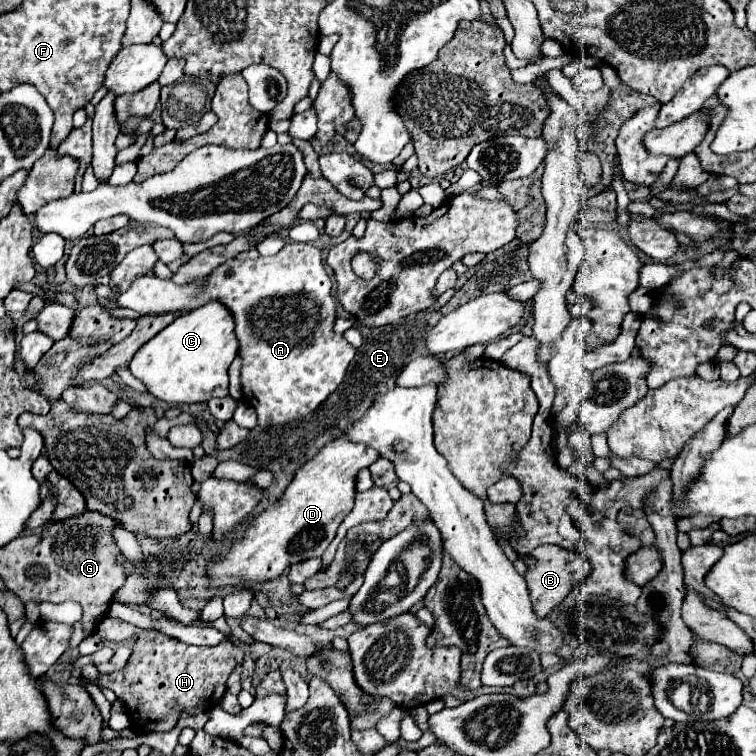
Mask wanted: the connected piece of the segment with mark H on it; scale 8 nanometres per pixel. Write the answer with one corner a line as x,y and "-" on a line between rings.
141,630
127,666
109,676
101,674
99,684
111,688
127,704
133,720
131,728
137,734
167,732
177,724
181,714
205,712
219,706
227,690
227,678
239,662
243,662
243,650
229,638
215,648
201,648
161,632
151,634

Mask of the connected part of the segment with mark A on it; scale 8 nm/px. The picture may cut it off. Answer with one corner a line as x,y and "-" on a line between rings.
287,242
275,256
259,256
257,260
227,260
209,274
209,280
201,288
177,286
165,282
155,274
137,276
129,290
119,296
119,306
131,308
139,314
163,314
173,310
195,310
209,300
221,300
231,310
237,326
235,334
239,338
239,352
243,356
241,366
241,392
243,400
255,408
259,426
283,426
287,422
299,420
311,410
315,410
343,380
349,362
353,360
355,348
333,332
335,322
335,302
331,298
331,280
323,268
321,250
311,244

